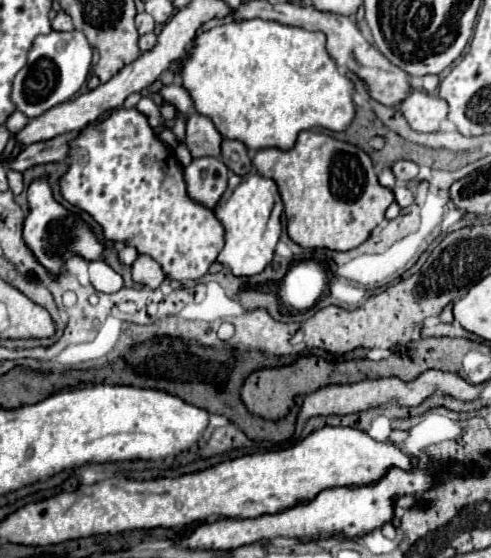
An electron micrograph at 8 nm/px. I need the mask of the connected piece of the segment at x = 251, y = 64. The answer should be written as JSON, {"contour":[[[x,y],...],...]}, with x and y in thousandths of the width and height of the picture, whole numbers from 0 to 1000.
{"contour":[[[517,32],[440,47],[399,65],[383,100],[387,104],[375,111],[371,125],[371,151],[387,165],[399,201],[428,211],[456,247],[489,251],[509,269],[591,269],[615,233],[664,229],[676,237],[697,237],[721,215],[721,147],[688,129],[684,111],[664,90],[664,65],[656,57],[627,57],[619,50]]]}

